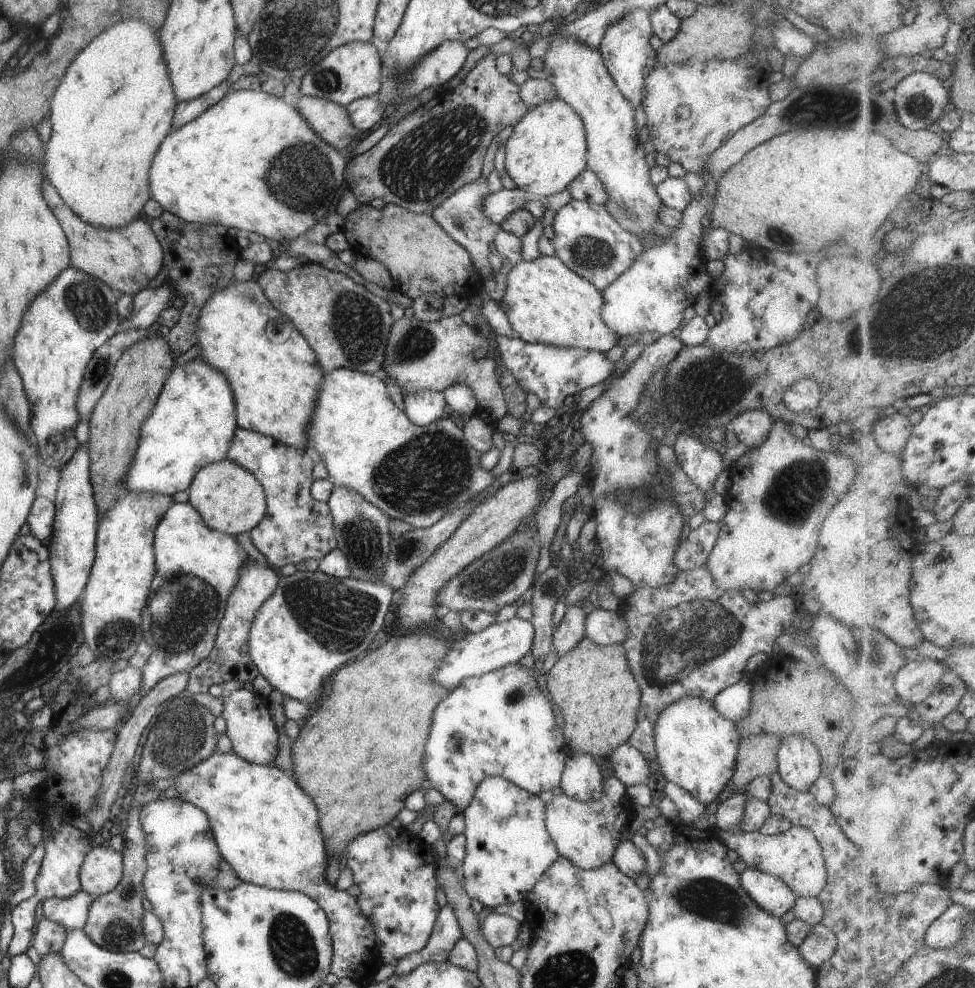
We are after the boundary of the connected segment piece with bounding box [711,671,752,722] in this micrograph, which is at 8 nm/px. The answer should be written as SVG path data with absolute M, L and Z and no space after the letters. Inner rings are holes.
M745 671L731 686L718 692L712 700L713 708L730 721L738 721L749 712L751 704L750 672Z

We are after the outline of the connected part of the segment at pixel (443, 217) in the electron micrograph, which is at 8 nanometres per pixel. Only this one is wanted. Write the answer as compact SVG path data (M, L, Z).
M477 177L474 181L460 186L451 196L444 198L439 206L429 212L448 236L470 254L472 265L483 282L493 278L493 270L488 259L489 245L493 244L495 235L500 231L500 225L491 222L482 211L483 197L489 194L491 193L486 179Z

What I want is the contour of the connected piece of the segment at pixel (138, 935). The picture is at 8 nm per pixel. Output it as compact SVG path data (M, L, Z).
M132 804L126 811L126 824L123 828L123 848L122 854L122 877L109 892L99 895L90 904L88 915L81 929L87 938L90 938L99 948L118 952L137 952L145 945L142 916L144 913L141 907L141 898L144 896L142 878L146 869L144 832L140 825L141 806Z

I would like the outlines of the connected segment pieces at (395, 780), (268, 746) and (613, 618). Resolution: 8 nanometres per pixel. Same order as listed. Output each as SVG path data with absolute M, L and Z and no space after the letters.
M417 629L410 633L401 634L400 636L391 636L383 646L379 646L375 650L375 656L365 656L365 658L355 658L355 662L346 662L343 666L338 666L329 678L329 686L326 688L323 702L321 706L313 712L313 714L300 723L299 735L291 744L291 759L293 763L292 776L296 783L302 788L302 791L309 796L314 802L318 810L318 823L320 831L323 835L324 847L326 854L335 854L337 858L343 854L343 850L348 846L348 842L353 840L358 834L385 826L395 818L395 815L404 808L404 798L414 790L420 788L421 782L425 780L426 776L423 772L422 758L424 753L424 746L426 743L426 736L428 735L431 724L432 712L437 703L445 698L445 695L451 690L443 688L432 681L432 672L439 668L442 658L450 649L448 645L451 642L451 635L448 634L446 638L438 638L432 635L431 632L425 629Z
M243 688L223 695L221 717L226 722L226 736L231 742L231 752L244 761L258 765L272 764L276 755L277 729L267 711L267 699Z
M595 608L585 616L584 629L584 636L598 645L621 645L628 635L627 623L619 616L619 612L606 611L601 608Z

